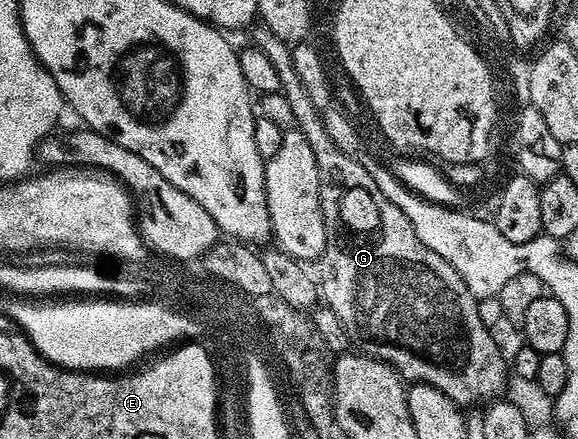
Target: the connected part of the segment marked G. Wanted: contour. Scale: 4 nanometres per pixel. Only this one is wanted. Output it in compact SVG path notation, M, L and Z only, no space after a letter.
M258 28L254 38L252 38L252 42L253 45L260 48L260 52L264 52L264 56L268 56L268 60L272 60L273 66L276 67L276 72L280 76L280 84L282 85L280 92L284 96L284 100L288 100L288 104L292 107L294 125L304 136L304 140L308 140L308 145L312 147L312 152L316 156L316 180L320 180L320 208L322 209L324 224L326 225L326 247L320 259L320 265L322 265L320 294L324 299L325 305L330 306L332 312L336 312L336 316L340 316L340 324L344 324L347 339L353 345L355 342L358 345L355 347L361 353L367 354L370 358L379 358L381 362L387 362L407 383L417 384L423 382L432 388L440 388L440 392L444 392L444 396L448 396L448 400L452 400L460 408L474 406L477 402L489 404L495 401L501 395L498 393L506 386L508 358L507 355L506 358L502 355L502 350L498 347L497 340L492 336L494 335L492 330L485 326L484 321L480 320L480 312L478 311L479 299L468 288L468 284L464 284L460 272L456 272L456 268L452 268L452 264L448 264L448 260L444 260L444 256L436 256L436 252L432 252L432 248L428 248L428 244L424 244L424 240L420 240L420 236L416 236L416 228L412 228L412 220L408 220L408 216L404 216L404 212L400 212L400 208L396 208L396 204L392 204L392 200L388 200L388 196L384 196L384 192L380 192L380 187L376 185L376 180L372 180L372 176L368 176L362 161L353 154L340 152L340 148L336 148L336 144L332 144L332 136L328 136L328 132L324 128L322 111L316 108L316 104L312 104L312 100L308 97L308 92L304 89L304 84L300 84L300 76L296 76L296 66L292 64L291 43L280 40L280 36L276 36L271 30L265 28Z

